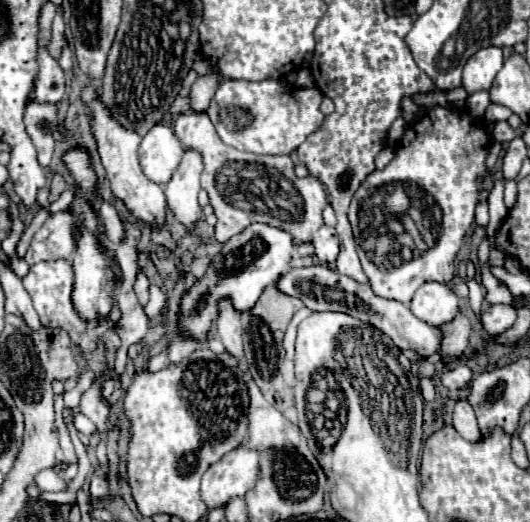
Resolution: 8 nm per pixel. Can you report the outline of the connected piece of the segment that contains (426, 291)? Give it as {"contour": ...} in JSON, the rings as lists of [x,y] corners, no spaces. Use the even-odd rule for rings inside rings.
{"contour":[[[424,283],[414,295],[410,311],[424,323],[442,325],[458,313],[458,297],[444,283]]]}

